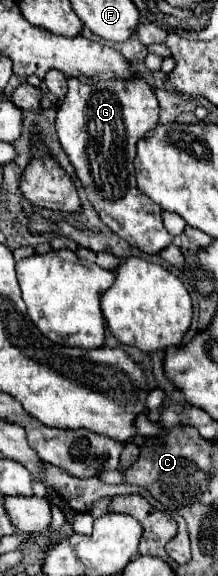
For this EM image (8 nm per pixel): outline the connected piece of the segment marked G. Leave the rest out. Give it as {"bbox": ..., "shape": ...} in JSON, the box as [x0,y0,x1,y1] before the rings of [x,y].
{"bbox":[56,78,172,254],"shape":[[[68,78],[68,92],[62,98],[56,114],[56,132],[58,140],[68,154],[82,186],[86,188],[88,200],[98,212],[100,220],[120,238],[124,238],[130,246],[140,248],[142,252],[156,254],[172,244],[172,236],[166,232],[162,224],[162,208],[154,204],[148,196],[138,192],[134,178],[134,156],[136,142],[158,124],[158,100],[154,90],[142,80],[98,80],[98,82],[80,82],[78,78]]]}

